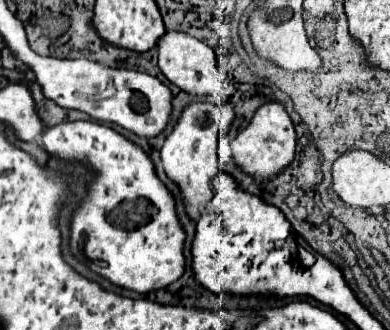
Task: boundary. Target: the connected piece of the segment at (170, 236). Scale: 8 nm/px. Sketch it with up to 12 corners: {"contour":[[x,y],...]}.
{"contour":[[62,122],[48,154],[96,178],[70,246],[116,286],[152,292],[186,268],[176,196],[142,146]]}

